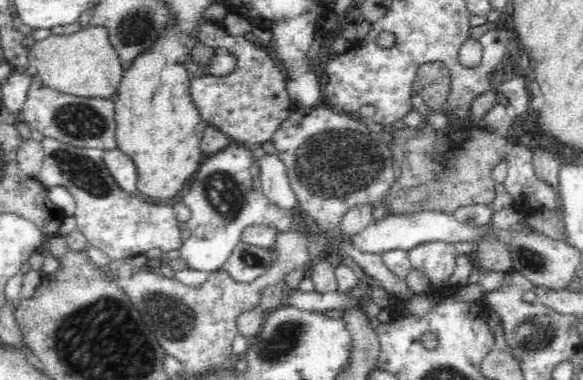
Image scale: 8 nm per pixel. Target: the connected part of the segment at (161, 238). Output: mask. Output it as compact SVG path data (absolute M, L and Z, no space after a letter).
M44 136L44 158L39 182L47 189L63 186L75 198L74 218L77 229L82 232L86 244L95 246L112 261L137 254L145 254L152 248L160 248L164 255L178 250L183 243L174 214L173 203L151 202L144 197L128 193L113 180L104 159L103 150L97 148L76 148Z

